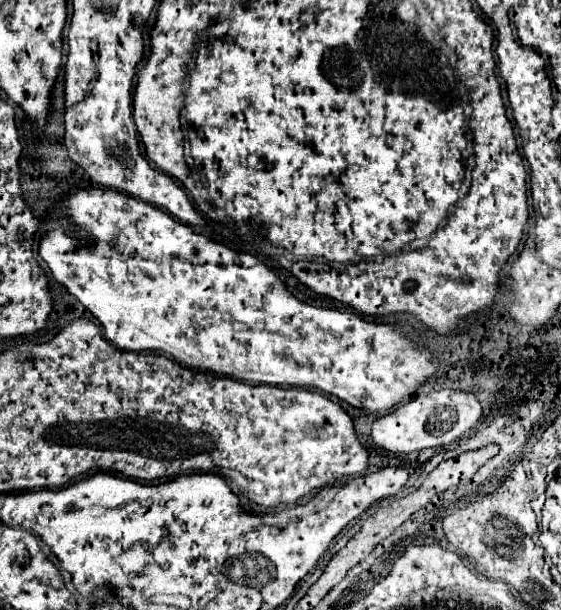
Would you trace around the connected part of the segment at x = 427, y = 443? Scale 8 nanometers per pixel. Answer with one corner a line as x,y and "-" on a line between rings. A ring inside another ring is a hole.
442,389
416,395
412,401
400,405
392,413
380,417
372,425
372,439
376,445
392,453
414,453
426,447
448,445
466,431
470,431
482,417
482,405
472,393

